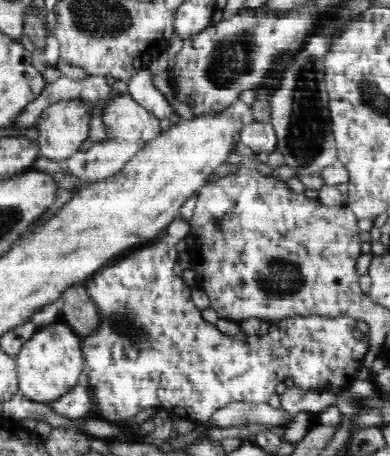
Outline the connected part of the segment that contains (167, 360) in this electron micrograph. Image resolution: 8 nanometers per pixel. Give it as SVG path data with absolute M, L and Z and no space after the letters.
M177 216L169 226L166 228L167 236L155 242L150 247L142 247L132 250L122 260L118 261L113 266L101 268L98 272L87 278L83 284L89 297L89 301L93 302L93 307L97 309L97 324L93 328L93 332L89 332L87 336L81 339L82 349L84 352L84 368L78 384L85 387L91 404L98 412L101 418L104 418L108 423L117 423L125 421L126 419L135 417L142 410L147 408L163 409L170 416L176 416L193 423L205 423L218 408L223 408L231 402L245 402L252 405L265 404L269 402L269 398L276 392L280 392L287 382L293 382L295 388L303 391L313 392L329 392L337 395L341 391L349 391L350 386L360 378L360 374L364 368L364 356L367 352L367 339L355 338L355 328L357 328L356 319L350 316L339 317L324 317L324 316L296 316L279 319L277 321L270 321L270 327L267 334L247 336L240 330L239 334L235 336L228 336L217 328L215 324L209 323L203 319L199 308L195 307L190 295L190 287L184 282L182 278L175 276L175 264L177 264L178 251L175 245L184 239L190 233L190 224L183 220L181 216Z

